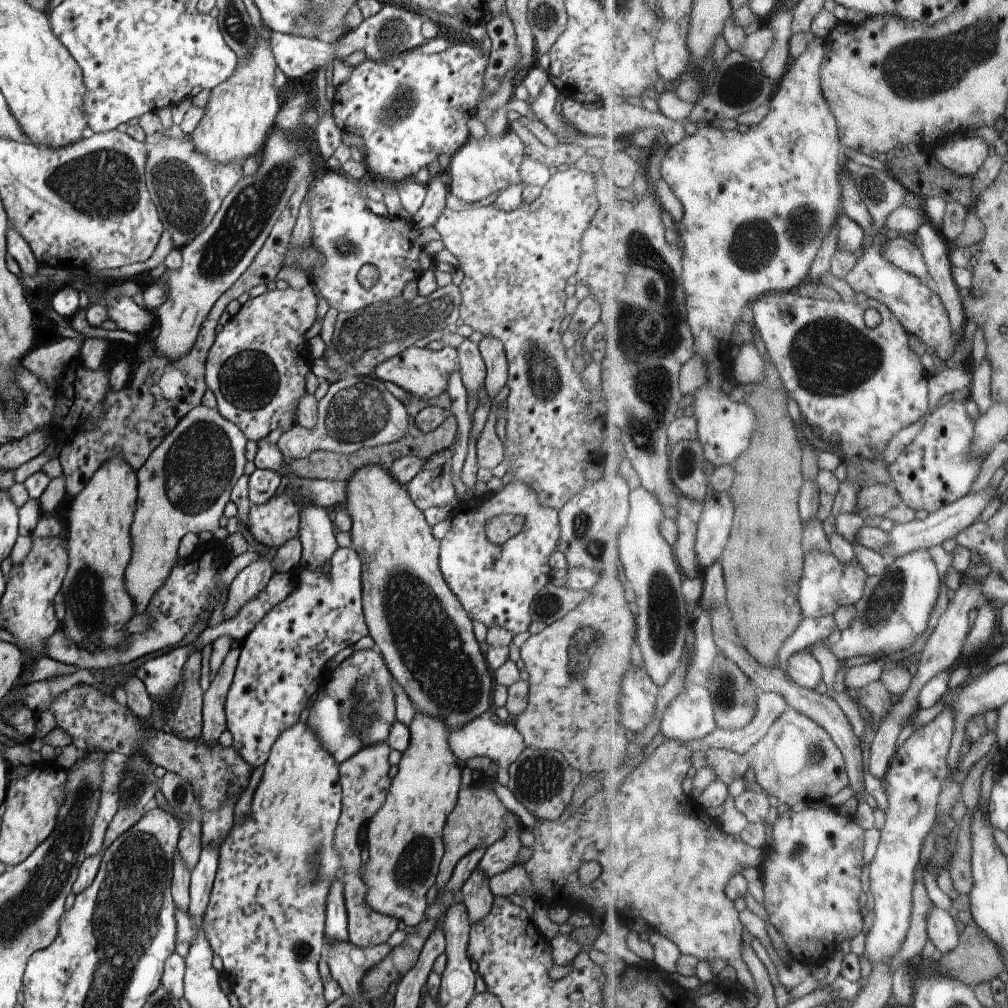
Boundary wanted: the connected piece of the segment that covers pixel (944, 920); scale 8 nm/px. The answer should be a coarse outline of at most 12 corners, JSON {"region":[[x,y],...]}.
{"region":[[933,908],[928,934],[939,954],[958,950],[963,939],[949,910]]}

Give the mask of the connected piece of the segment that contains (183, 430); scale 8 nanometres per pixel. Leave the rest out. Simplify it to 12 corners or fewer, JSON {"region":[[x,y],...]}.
{"region":[[192,408],[137,468],[125,586],[144,612],[214,533],[249,444]]}

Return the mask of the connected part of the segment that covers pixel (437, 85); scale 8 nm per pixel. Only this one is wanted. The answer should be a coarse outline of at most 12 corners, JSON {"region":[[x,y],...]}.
{"region":[[366,58],[332,116],[395,184],[470,138],[488,61]]}

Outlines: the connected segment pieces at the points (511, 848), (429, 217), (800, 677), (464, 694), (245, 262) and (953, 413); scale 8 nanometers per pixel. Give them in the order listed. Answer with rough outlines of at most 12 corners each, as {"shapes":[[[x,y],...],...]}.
{"shapes":[[[519,823],[489,846],[477,868],[493,877],[520,865]],[[429,179],[422,207],[412,216],[418,228],[436,224],[446,210],[448,188]],[[809,649],[780,665],[798,684],[818,690],[824,666]],[[385,467],[346,481],[363,612],[419,712],[492,706],[441,540]],[[274,129],[256,174],[165,272],[156,354],[190,353],[261,252],[311,156]],[[966,401],[927,420],[889,469],[931,513],[972,493],[978,421]]]}

